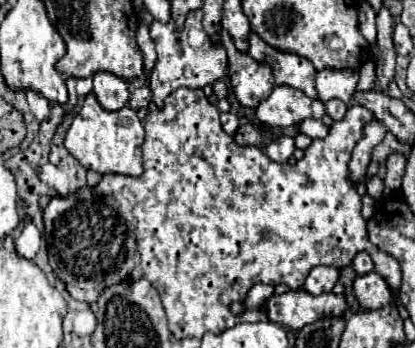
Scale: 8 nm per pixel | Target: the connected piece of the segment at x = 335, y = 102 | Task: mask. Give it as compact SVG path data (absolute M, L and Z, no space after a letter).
M331 99L331 101L325 103L325 109L327 109L327 115L329 115L333 121L339 121L339 119L345 117L345 113L347 113L349 107L347 107L343 101L339 101L339 99Z

